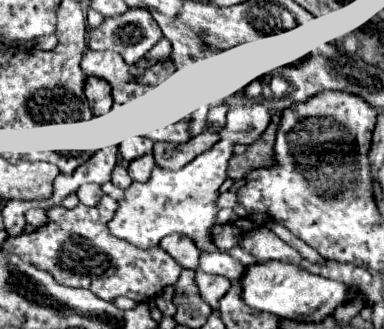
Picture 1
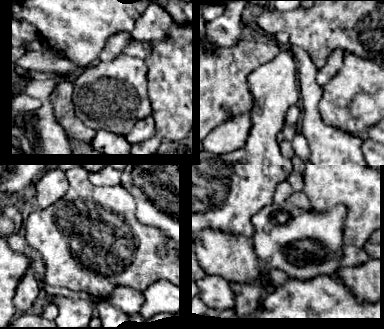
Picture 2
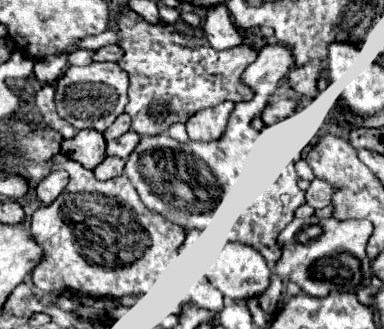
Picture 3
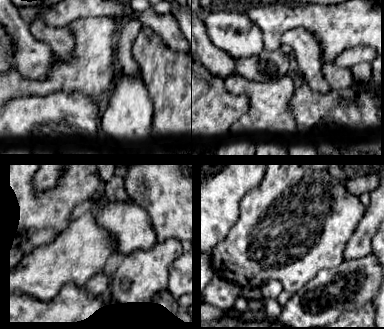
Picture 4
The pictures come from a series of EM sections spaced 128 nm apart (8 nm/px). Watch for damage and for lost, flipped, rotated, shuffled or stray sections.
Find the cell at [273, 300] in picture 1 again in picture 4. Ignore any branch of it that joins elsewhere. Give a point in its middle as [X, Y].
[77, 253]

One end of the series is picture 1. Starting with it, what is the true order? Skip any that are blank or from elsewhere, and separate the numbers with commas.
1, 4, 2, 3

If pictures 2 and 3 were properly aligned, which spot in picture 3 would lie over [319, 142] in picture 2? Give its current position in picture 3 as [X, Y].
[320, 153]

